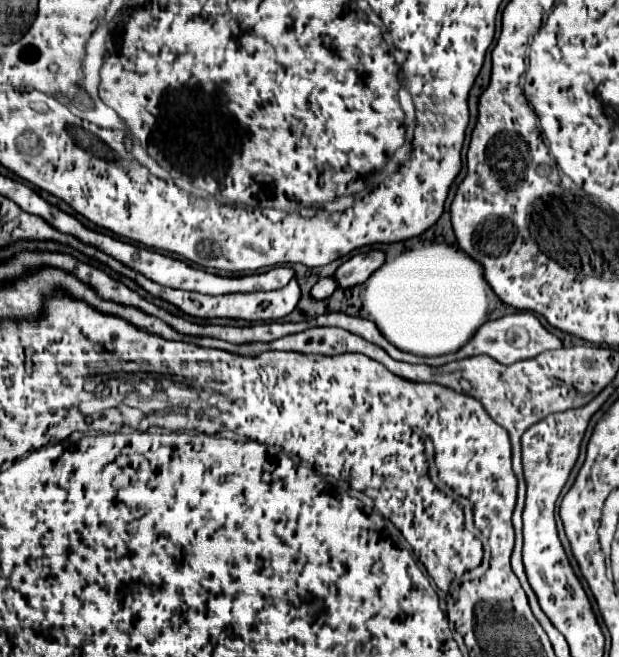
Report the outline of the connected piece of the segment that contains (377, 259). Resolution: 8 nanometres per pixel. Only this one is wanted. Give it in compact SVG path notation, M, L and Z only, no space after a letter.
M369 251L369 253L357 253L351 259L347 259L339 269L333 273L333 279L337 281L339 289L351 289L355 285L365 283L373 271L377 271L385 261L385 255L381 251Z

